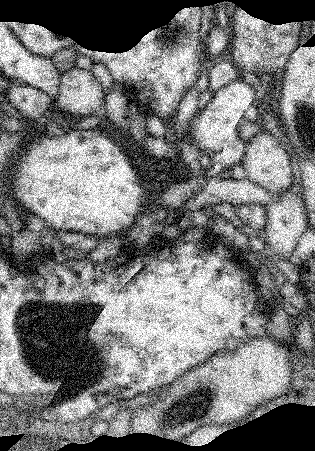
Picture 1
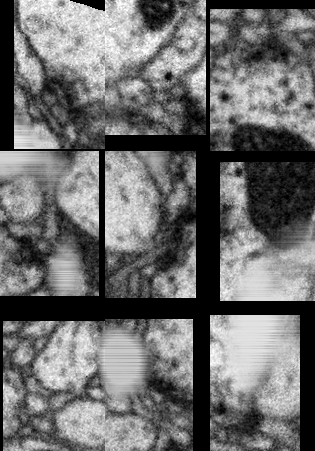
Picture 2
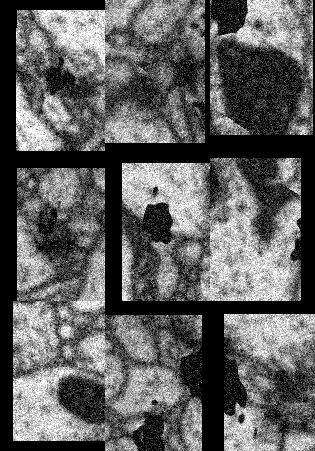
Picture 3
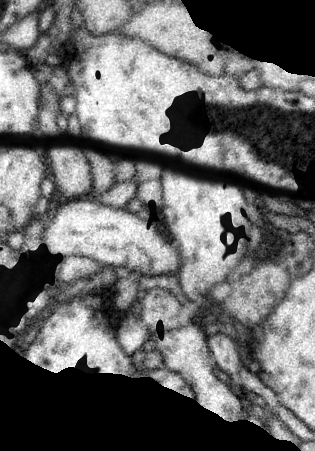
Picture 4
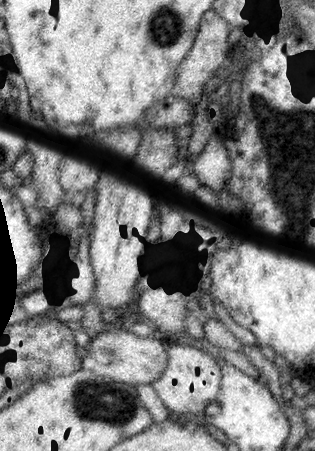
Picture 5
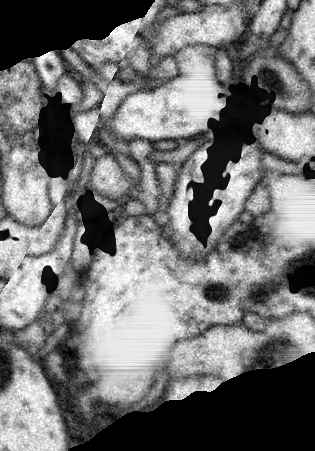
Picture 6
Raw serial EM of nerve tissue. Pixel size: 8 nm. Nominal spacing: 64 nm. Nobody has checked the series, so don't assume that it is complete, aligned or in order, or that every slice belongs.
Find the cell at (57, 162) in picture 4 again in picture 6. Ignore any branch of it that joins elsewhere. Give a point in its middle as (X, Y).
(107, 179)

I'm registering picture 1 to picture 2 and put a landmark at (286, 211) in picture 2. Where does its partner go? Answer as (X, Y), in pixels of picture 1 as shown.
(79, 367)

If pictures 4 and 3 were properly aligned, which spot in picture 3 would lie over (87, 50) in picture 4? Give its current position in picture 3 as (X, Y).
(303, 375)

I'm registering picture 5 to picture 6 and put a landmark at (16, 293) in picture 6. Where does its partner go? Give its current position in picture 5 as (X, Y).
(247, 423)

